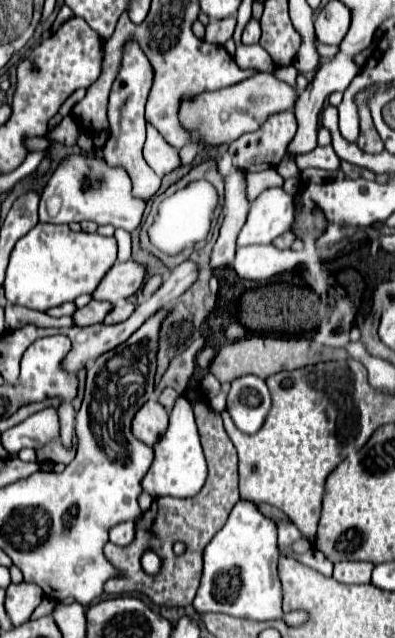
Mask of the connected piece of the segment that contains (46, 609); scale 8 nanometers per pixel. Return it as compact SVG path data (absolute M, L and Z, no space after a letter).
M45 597L40 605L34 610L33 614L30 617L30 620L36 620L40 617L49 615L52 613L55 605L57 605L58 601L53 601L53 599L46 599L49 597Z

